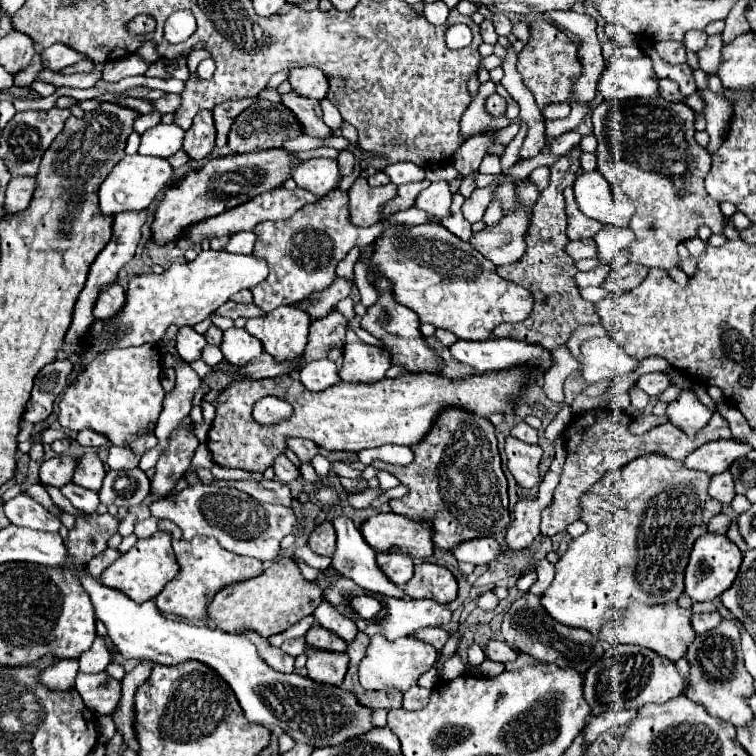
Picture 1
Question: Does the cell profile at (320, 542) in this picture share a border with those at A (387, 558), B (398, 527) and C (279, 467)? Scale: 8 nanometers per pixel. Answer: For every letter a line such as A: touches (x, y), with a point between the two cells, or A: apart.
A: apart
B: apart
C: apart

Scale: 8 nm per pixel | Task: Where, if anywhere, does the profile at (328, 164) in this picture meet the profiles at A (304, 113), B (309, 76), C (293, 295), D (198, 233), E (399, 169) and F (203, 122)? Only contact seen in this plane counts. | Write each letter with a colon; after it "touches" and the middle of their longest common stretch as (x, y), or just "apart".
A: apart
B: apart
C: touches (330, 192)
D: touches (309, 191)
E: apart
F: apart

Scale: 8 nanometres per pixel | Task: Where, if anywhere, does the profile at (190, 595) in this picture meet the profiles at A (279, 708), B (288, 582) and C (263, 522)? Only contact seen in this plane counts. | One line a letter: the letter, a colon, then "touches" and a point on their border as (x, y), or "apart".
A: touches (192, 621)
B: touches (226, 586)
C: touches (215, 539)

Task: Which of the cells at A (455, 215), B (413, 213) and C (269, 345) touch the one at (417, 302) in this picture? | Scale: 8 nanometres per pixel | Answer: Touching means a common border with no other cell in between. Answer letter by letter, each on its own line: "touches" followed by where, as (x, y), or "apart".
A: touches (453, 233)
B: touches (409, 224)
C: apart

